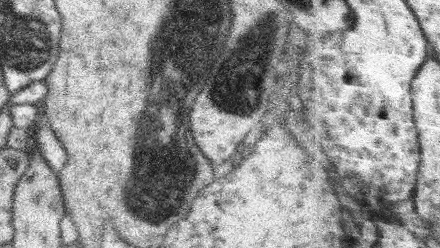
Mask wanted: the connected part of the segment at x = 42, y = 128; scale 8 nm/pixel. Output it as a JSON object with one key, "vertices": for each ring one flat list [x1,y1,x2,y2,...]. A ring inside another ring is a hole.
{"vertices":[[42,113,33,130,37,131,38,135,38,152,42,154,46,165,58,175,66,164,67,153,54,131,51,130,48,118]]}

